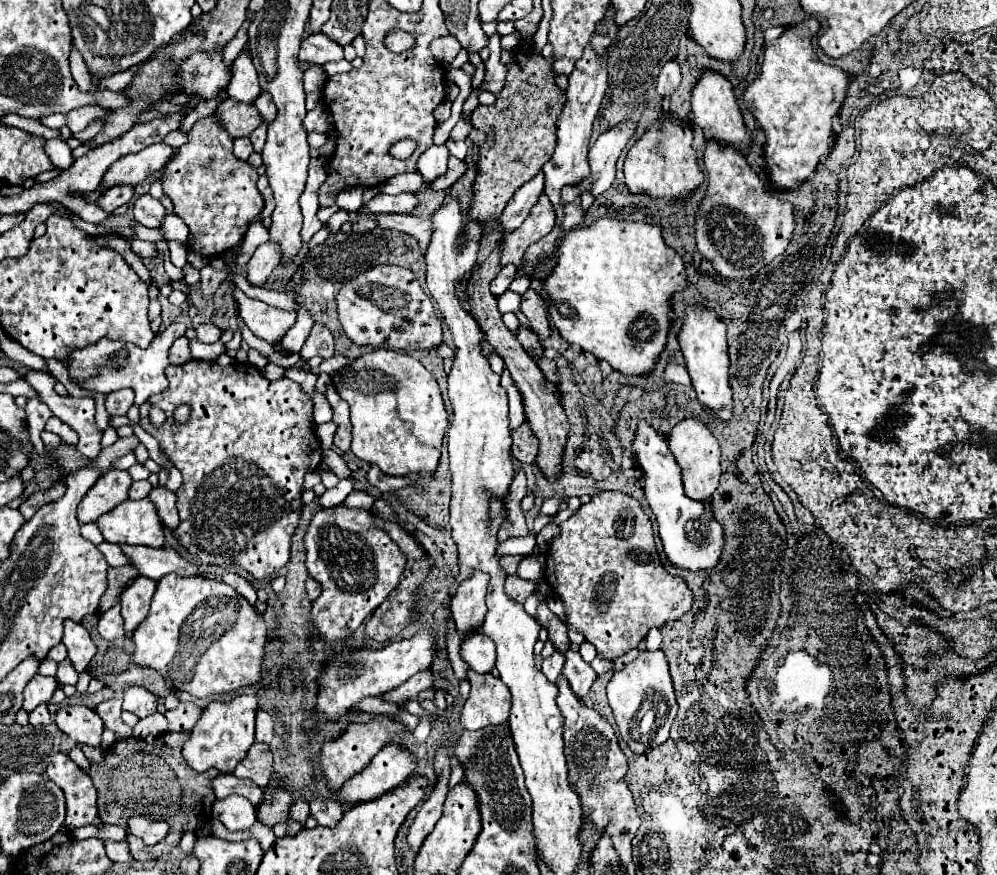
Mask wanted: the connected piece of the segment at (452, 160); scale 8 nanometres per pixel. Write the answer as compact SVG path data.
M450 156L448 161L448 171L443 175L443 177L439 177L437 179L437 183L433 183L433 189L449 189L463 173L467 171L467 165L465 165L465 161L461 161L461 159L457 159L457 157Z

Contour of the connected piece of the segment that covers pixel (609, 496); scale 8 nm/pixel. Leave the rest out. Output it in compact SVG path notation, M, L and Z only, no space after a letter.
M601 491L593 495L591 503L581 505L573 517L561 523L561 535L553 539L547 553L545 579L563 599L569 623L607 659L617 659L629 649L635 649L649 629L661 627L669 619L679 619L691 609L693 601L683 579L663 569L655 549L651 521L641 509L641 503L619 491Z

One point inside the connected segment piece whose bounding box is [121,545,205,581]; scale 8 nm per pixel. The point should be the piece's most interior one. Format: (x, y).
(154, 563)

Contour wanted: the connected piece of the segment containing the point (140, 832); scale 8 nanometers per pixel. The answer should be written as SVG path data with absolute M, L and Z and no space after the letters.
M131 817L127 821L129 831L149 846L154 846L169 833L169 825L165 821L153 821L149 817Z

